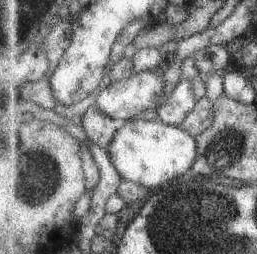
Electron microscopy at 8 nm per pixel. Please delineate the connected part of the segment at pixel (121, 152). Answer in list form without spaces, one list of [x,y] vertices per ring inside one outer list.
[[[159,118],[155,121],[131,120],[128,121],[115,136],[113,144],[109,148],[115,161],[117,170],[121,172],[124,179],[137,184],[146,186],[151,190],[163,188],[168,184],[177,182],[181,176],[190,174],[193,166],[199,158],[200,148],[198,147],[198,137],[193,136],[193,133],[187,132],[179,126],[171,126]]]

